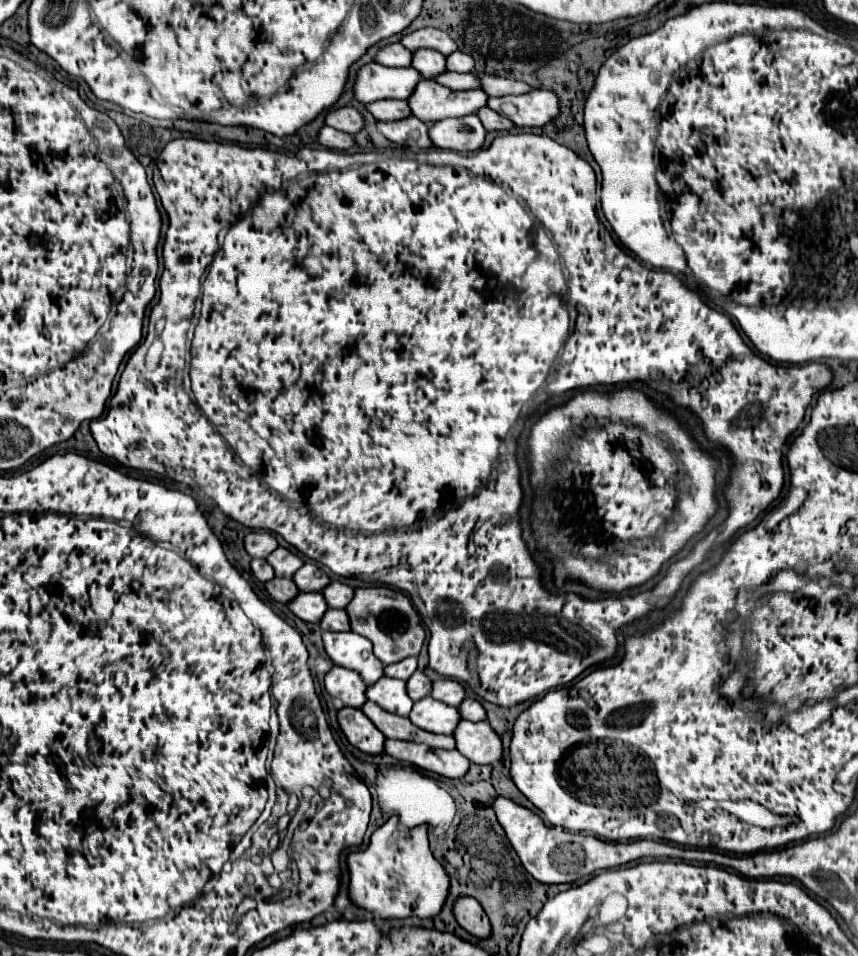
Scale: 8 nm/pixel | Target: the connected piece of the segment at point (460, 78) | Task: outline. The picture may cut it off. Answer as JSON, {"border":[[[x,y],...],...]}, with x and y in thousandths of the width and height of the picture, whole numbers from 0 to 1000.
{"border":[[[516,75],[509,84],[514,90],[521,90],[526,94],[549,94],[549,92],[558,92],[558,86],[551,77],[533,77],[533,75]]]}

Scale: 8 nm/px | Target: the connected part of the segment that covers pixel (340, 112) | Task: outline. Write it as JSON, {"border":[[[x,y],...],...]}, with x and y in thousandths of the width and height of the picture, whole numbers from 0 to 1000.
{"border":[[[400,111],[400,113],[383,115],[379,119],[379,130],[390,134],[390,136],[397,136],[397,138],[414,140],[414,138],[418,138],[423,134],[423,121],[414,113]]]}

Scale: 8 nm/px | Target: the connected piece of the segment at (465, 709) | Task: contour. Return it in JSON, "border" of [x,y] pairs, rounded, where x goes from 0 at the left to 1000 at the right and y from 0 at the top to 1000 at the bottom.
{"border":[[[542,730],[542,732],[537,734],[537,738],[535,738],[535,745],[537,745],[537,751],[549,753],[549,755],[561,755],[561,753],[565,753],[565,743],[563,743],[563,738],[561,738],[556,732],[551,732],[551,730]]]}

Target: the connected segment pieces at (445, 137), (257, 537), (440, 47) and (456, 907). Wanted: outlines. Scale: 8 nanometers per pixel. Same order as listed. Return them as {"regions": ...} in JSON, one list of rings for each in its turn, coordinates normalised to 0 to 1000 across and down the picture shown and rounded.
{"regions":[[[[554,119],[540,123],[519,123],[500,132],[500,144],[507,155],[530,159],[554,159],[565,149],[565,134]]],[[[290,556],[286,561],[286,575],[293,584],[311,584],[311,579],[316,579],[323,573],[323,565],[318,559],[314,556]]],[[[488,29],[484,33],[477,33],[467,40],[467,46],[479,54],[486,50],[505,50],[519,59],[533,52],[533,46],[521,36],[516,36],[516,31],[509,29]]],[[[535,937],[528,946],[528,956],[530,956],[533,967],[537,971],[542,971],[547,977],[551,977],[556,981],[568,981],[572,977],[570,960],[554,939]]]]}

